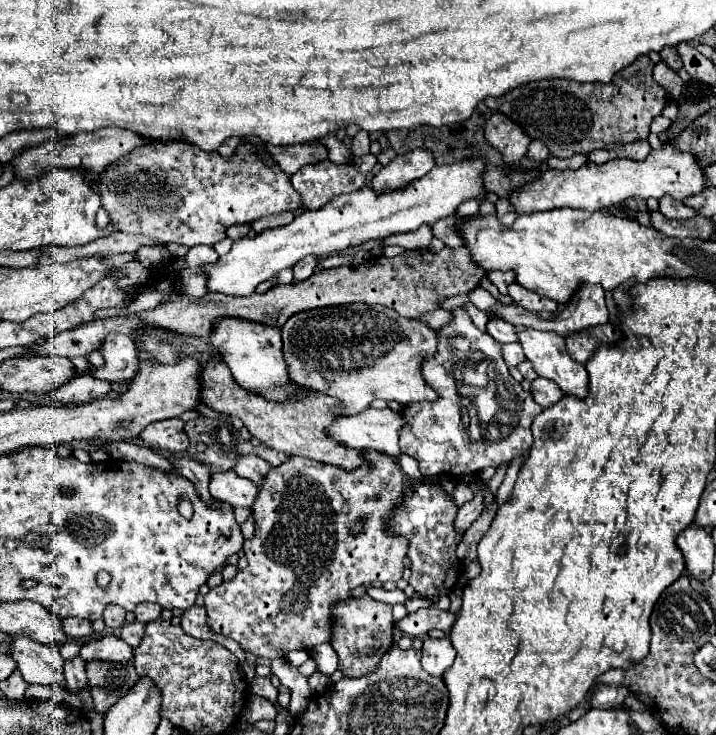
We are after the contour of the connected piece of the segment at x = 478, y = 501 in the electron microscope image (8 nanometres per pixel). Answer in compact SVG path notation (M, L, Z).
M482 486L482 488L474 494L474 500L470 500L470 502L466 502L464 506L460 506L460 508L458 508L458 514L456 514L456 520L454 520L456 532L464 534L464 532L472 526L472 522L474 522L474 520L482 514L482 498L484 498L484 488L486 488L486 486Z

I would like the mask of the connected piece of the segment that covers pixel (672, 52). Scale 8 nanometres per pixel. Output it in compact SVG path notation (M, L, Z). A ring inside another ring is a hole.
M668 46L666 50L660 52L662 60L672 68L672 70L680 70L682 68L682 60L680 60L680 54L676 50L676 46Z

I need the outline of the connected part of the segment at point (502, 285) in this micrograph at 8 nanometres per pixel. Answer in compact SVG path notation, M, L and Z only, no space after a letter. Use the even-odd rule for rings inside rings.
M496 270L496 272L488 272L488 280L502 292L502 294L506 294L506 288L508 288L508 284L510 282L514 282L516 280L516 274L510 270L506 270L506 272L500 272L500 270Z

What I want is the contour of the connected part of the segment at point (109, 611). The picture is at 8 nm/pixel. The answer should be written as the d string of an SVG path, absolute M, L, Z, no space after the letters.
M108 604L102 618L104 618L104 622L106 622L108 628L122 628L122 624L126 622L124 620L126 618L126 610L120 608L120 606L116 606L116 604Z

